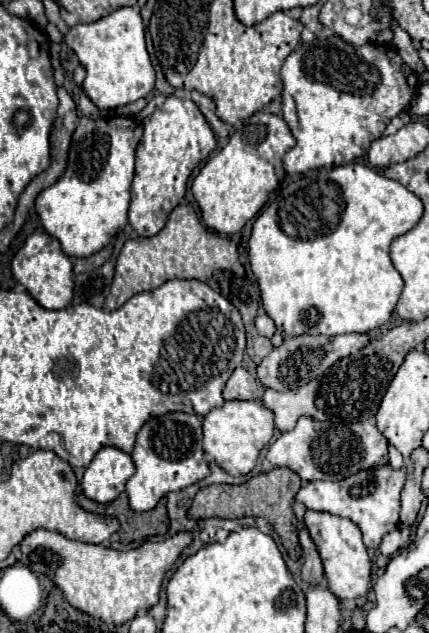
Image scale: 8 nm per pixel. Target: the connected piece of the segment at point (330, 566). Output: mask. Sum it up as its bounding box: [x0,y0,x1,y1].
[304,510,372,600]

